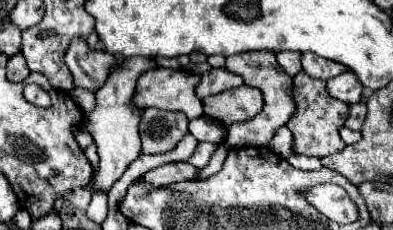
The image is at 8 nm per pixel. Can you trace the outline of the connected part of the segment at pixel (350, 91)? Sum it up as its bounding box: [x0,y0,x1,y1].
[327,70,363,104]

